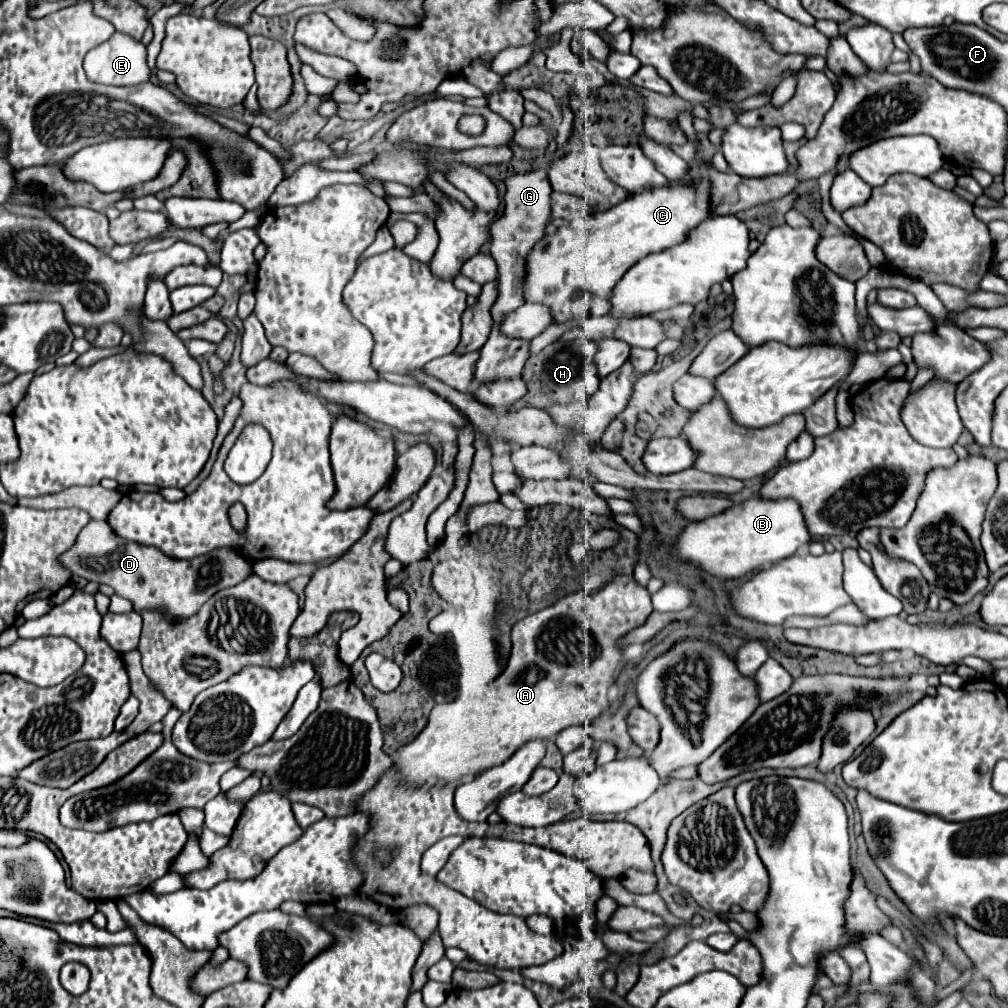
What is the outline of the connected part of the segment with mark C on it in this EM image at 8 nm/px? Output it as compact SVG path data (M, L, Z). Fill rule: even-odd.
M702 178L692 186L676 184L632 194L610 210L580 218L578 228L572 228L572 222L562 224L554 234L540 238L528 254L524 300L552 308L552 316L556 316L552 324L576 320L586 312L592 316L607 315L612 288L624 272L646 254L680 244L692 228L708 218L708 198L710 186Z

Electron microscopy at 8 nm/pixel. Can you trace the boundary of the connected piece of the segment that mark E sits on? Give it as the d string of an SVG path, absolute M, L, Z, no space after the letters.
M114 32L106 42L92 48L84 58L84 70L90 82L110 84L110 86L136 86L150 82L150 68L146 62L146 46L140 40L132 40L122 32Z

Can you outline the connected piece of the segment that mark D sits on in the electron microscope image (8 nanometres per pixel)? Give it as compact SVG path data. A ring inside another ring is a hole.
M96 520L82 528L74 546L68 548L58 562L78 564L84 568L86 580L112 586L118 596L132 602L134 612L142 614L142 610L162 610L170 620L194 616L218 590L232 588L250 576L250 564L230 548L214 550L194 560L174 560L152 546L118 538L106 522Z

